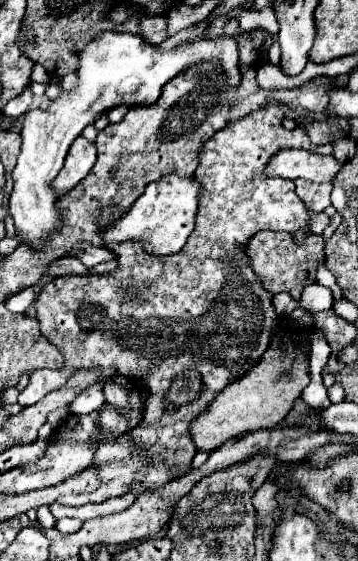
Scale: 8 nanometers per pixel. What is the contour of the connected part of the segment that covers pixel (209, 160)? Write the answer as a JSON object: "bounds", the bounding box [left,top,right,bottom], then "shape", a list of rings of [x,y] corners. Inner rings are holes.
{"bounds":[24,102,332,492],"shape":[[[268,102],[264,108],[230,122],[218,134],[208,138],[198,154],[196,180],[202,184],[196,228],[188,236],[188,242],[178,254],[170,256],[154,256],[148,254],[140,242],[122,242],[112,244],[112,252],[118,254],[118,270],[108,276],[64,276],[48,282],[36,300],[36,318],[40,322],[40,332],[48,342],[52,342],[60,354],[64,356],[64,366],[56,370],[36,370],[30,376],[30,382],[24,390],[24,406],[36,404],[48,392],[58,390],[66,384],[70,376],[78,370],[98,370],[102,376],[122,374],[128,376],[128,386],[140,388],[138,392],[146,394],[146,414],[144,420],[132,430],[118,437],[118,442],[104,444],[98,448],[94,457],[94,466],[122,460],[134,446],[150,446],[154,450],[154,466],[144,470],[142,478],[134,482],[132,490],[144,484],[144,492],[154,486],[162,486],[162,482],[172,480],[170,468],[178,466],[182,470],[188,468],[196,454],[196,446],[190,436],[190,424],[198,414],[202,414],[210,402],[230,384],[246,376],[262,358],[266,348],[270,346],[272,330],[276,326],[276,312],[272,306],[272,294],[262,290],[256,274],[250,270],[248,260],[242,252],[244,244],[260,230],[284,230],[294,232],[310,222],[310,230],[314,234],[322,234],[326,226],[330,226],[330,216],[326,214],[310,214],[304,202],[294,192],[292,180],[268,178],[264,174],[264,166],[272,154],[282,148],[308,148],[318,154],[332,154],[330,144],[316,146],[310,142],[308,132],[302,126],[294,130],[286,130],[282,126],[284,110],[280,102]],[[186,372],[202,374],[202,392],[190,404],[182,404],[178,408],[166,408],[166,394],[174,380]]]}

